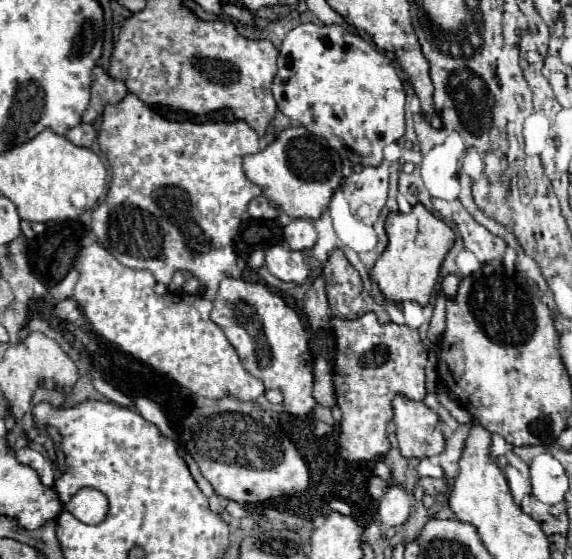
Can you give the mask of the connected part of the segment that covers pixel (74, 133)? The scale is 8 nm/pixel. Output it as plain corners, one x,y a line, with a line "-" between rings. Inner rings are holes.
79,123
77,127
73,127
71,131
67,131
67,139
77,145
77,147
91,147
93,139
95,139
95,127
89,123

